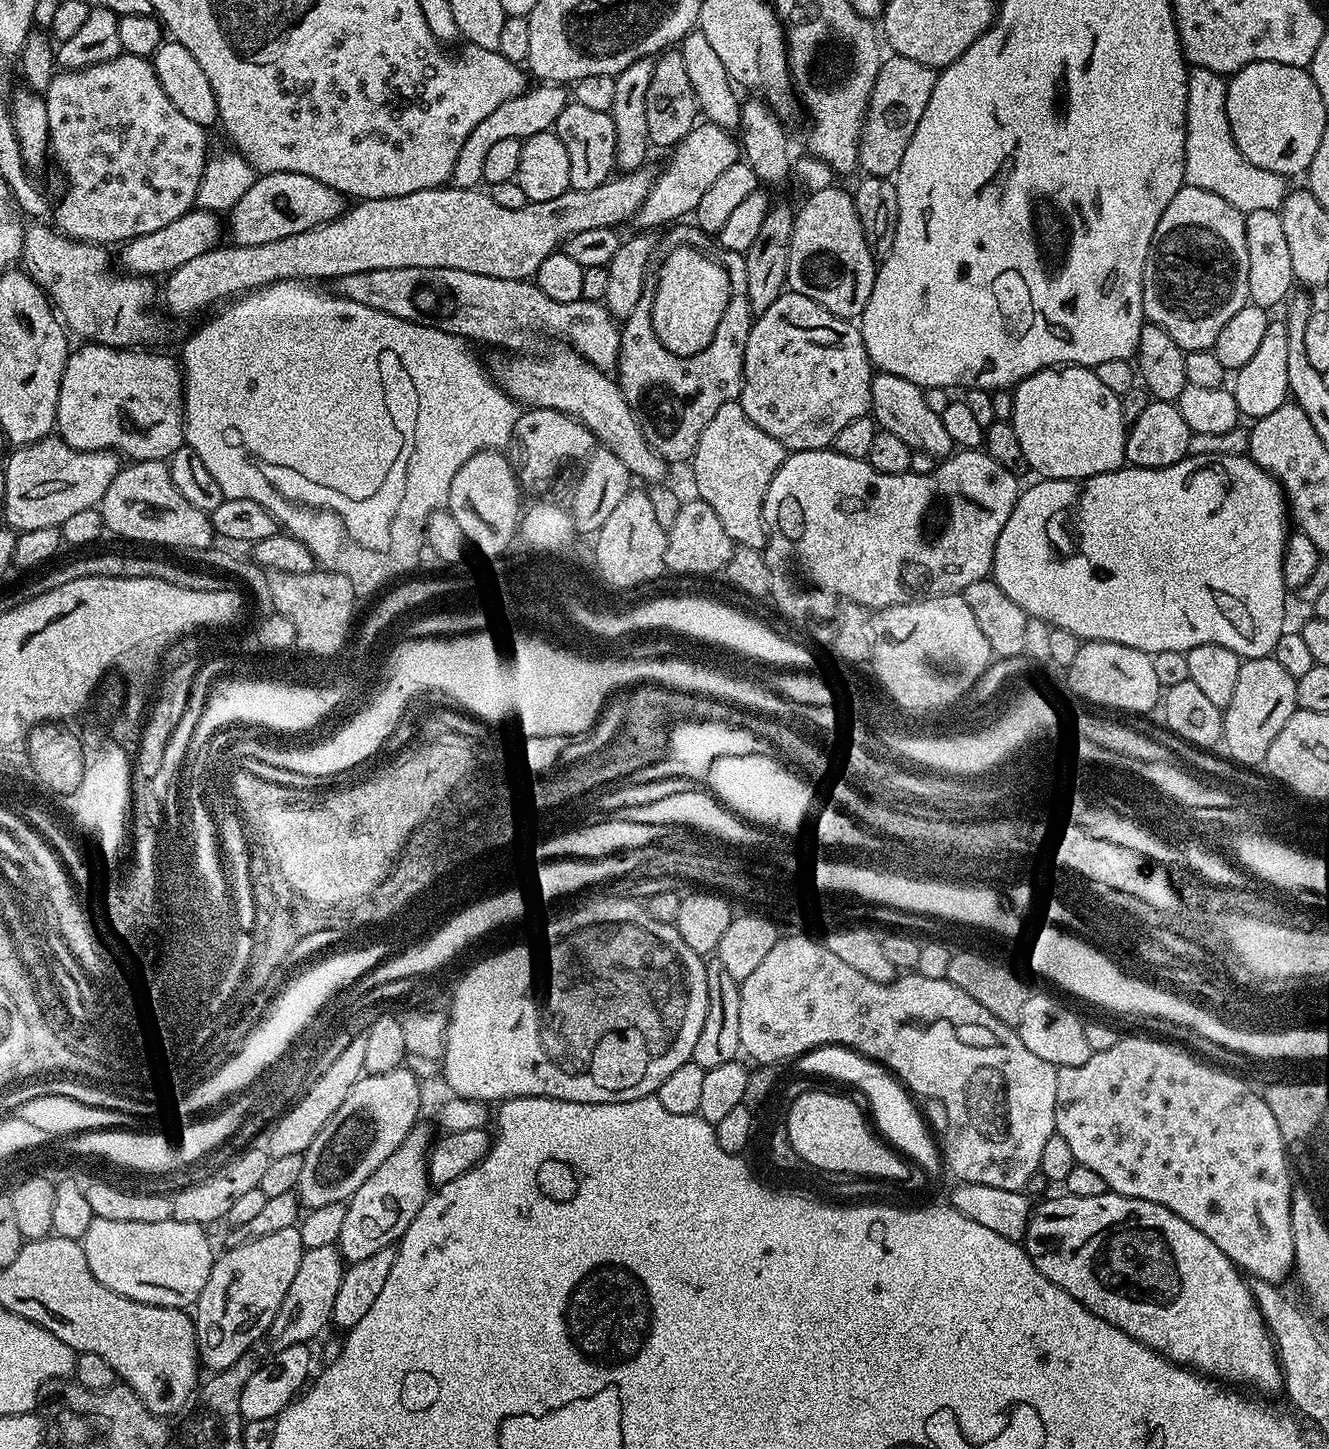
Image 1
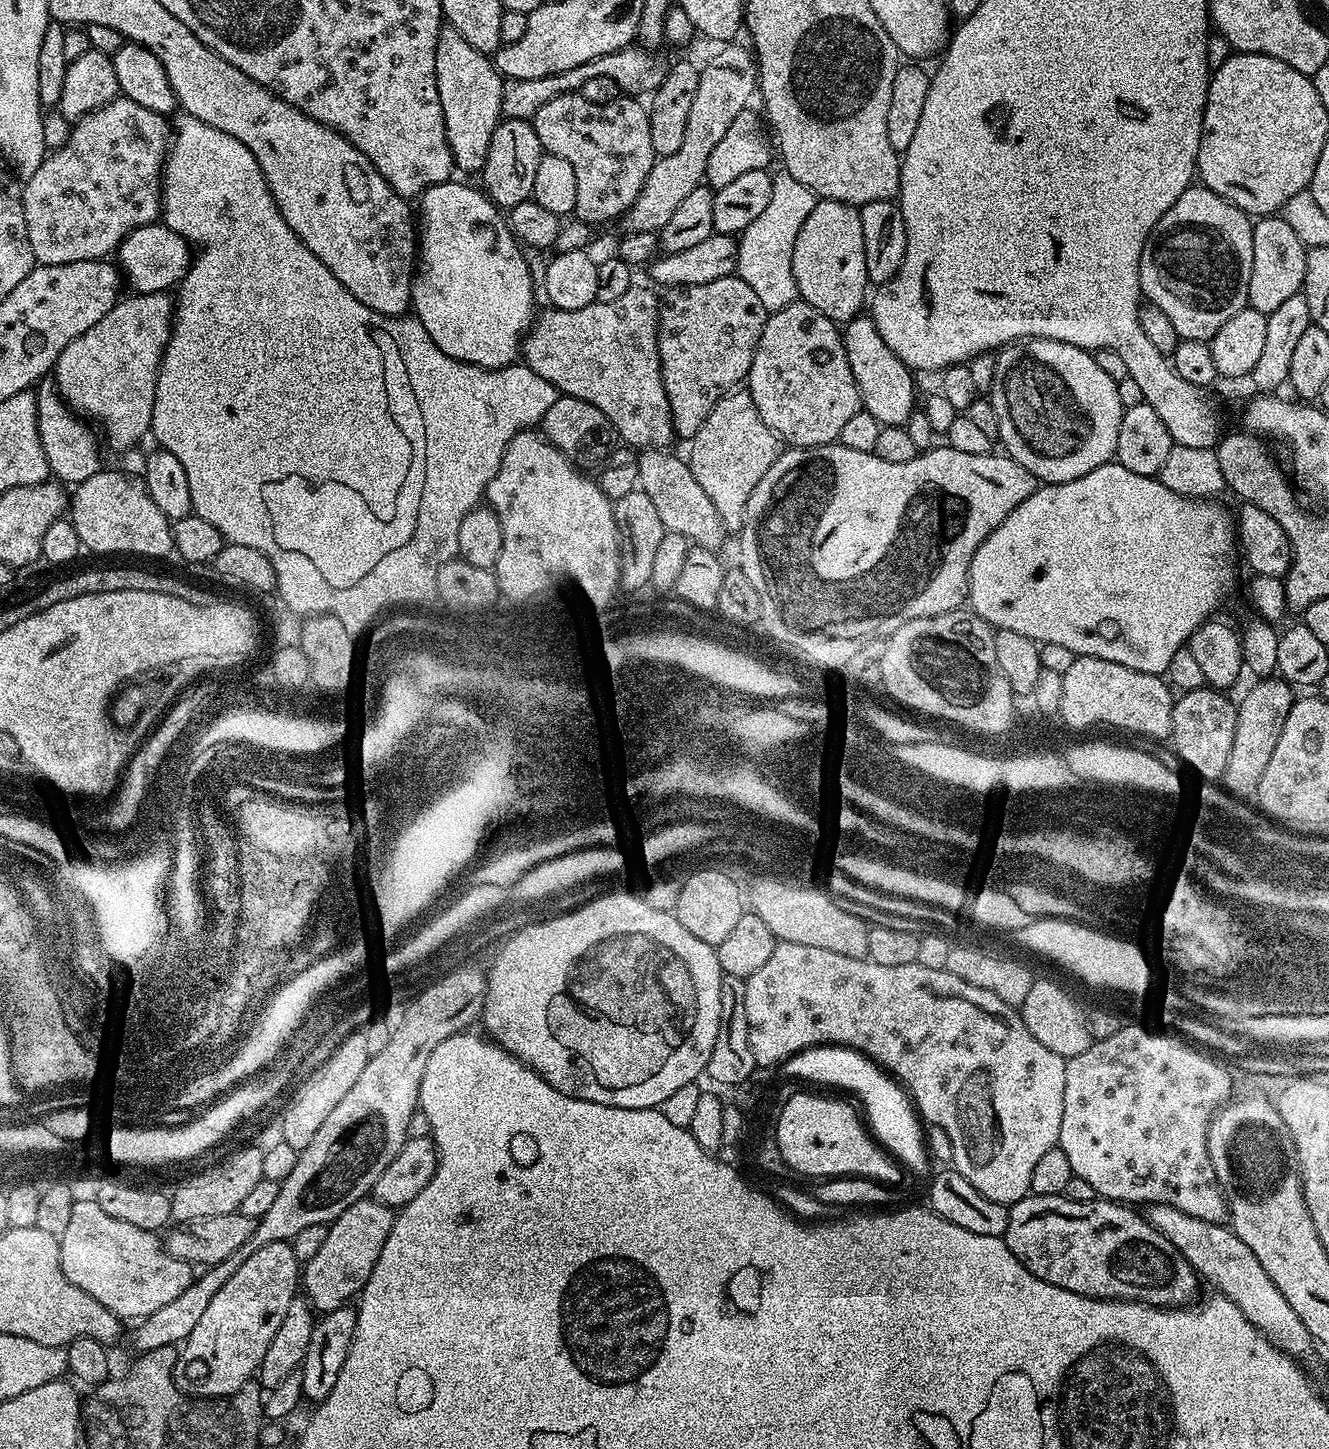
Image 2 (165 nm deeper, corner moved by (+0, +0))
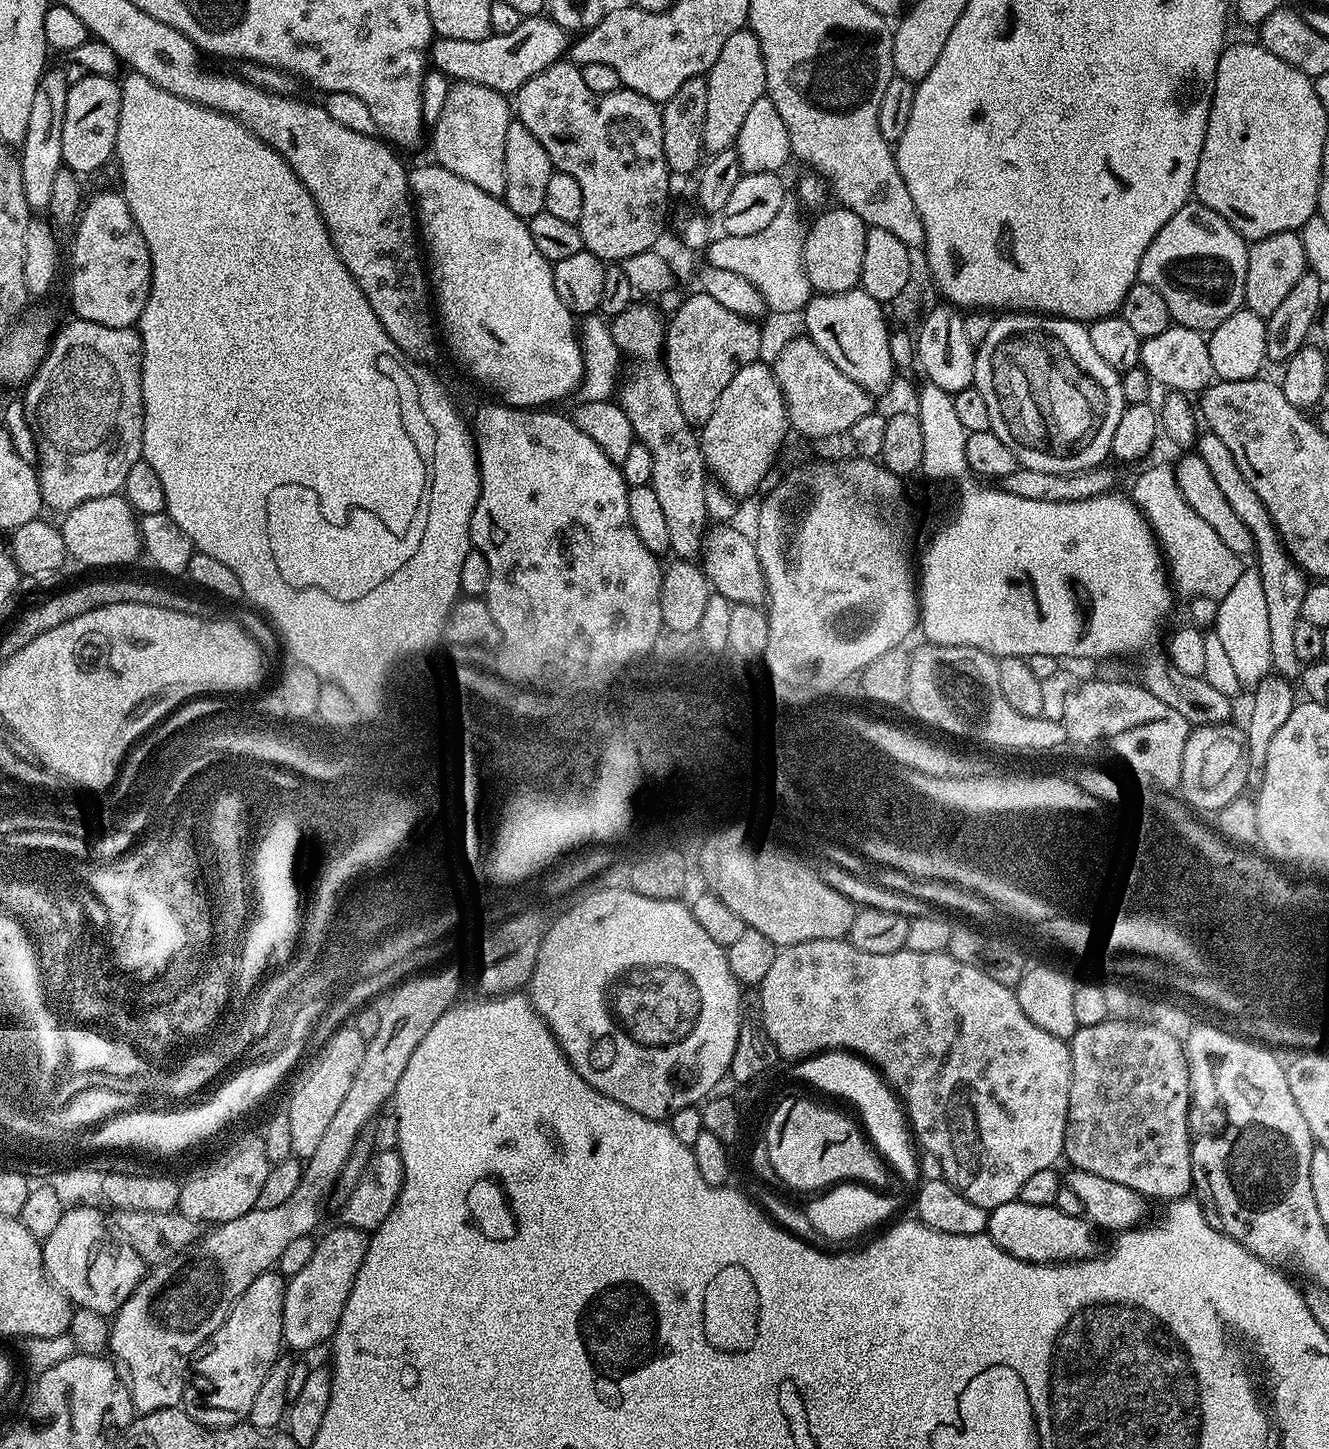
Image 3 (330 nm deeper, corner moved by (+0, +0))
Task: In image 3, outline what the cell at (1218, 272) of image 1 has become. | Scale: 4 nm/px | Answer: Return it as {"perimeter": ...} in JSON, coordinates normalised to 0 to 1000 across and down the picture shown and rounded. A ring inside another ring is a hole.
{"perimeter":[[[895,139],[868,161],[868,167],[862,170],[856,193],[862,197],[868,197],[868,200],[874,203],[887,226],[908,231],[935,210],[940,170],[940,166],[930,160],[922,150],[907,141]]]}

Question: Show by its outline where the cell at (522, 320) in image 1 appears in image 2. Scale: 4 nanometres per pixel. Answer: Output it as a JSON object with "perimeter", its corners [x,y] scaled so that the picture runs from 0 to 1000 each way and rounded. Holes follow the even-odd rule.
{"perimeter":[[[477,197],[462,208],[447,209],[438,211],[438,214],[410,212],[410,215],[401,220],[393,235],[393,248],[405,261],[411,261],[411,264],[418,266],[419,271],[438,275],[438,277],[450,280],[470,307],[479,311],[503,311],[506,308],[506,304],[509,303],[509,300],[506,293],[495,244],[497,205],[488,199]]]}

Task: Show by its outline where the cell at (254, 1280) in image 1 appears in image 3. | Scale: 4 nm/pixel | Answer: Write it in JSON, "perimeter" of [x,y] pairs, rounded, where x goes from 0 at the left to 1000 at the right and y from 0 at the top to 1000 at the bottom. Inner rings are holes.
{"perimeter":[[[210,877],[198,878],[178,896],[172,909],[160,922],[150,930],[143,939],[144,946],[147,946],[147,961],[150,967],[147,972],[152,977],[154,986],[174,986],[186,978],[188,970],[200,948],[212,935],[212,899],[214,898],[214,881]]]}

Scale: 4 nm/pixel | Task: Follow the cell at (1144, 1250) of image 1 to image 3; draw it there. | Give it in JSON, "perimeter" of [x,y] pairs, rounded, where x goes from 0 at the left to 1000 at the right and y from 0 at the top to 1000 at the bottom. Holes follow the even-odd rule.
{"perimeter":[[[766,827],[744,836],[742,852],[753,863],[774,872],[815,870],[825,863],[825,851],[816,839],[799,838],[794,832],[775,832]]]}

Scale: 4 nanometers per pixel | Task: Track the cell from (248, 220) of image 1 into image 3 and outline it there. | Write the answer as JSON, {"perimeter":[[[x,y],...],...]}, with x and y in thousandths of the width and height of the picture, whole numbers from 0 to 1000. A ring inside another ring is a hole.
{"perimeter":[[[75,133],[64,137],[57,153],[54,171],[54,213],[62,221],[84,226],[98,226],[105,222],[113,203],[113,173],[93,135]]]}

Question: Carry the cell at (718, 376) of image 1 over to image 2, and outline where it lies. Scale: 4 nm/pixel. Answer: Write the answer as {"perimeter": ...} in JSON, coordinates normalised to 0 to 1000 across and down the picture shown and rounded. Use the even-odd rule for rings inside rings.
{"perimeter":[[[555,189],[525,197],[516,196],[499,202],[497,208],[495,244],[498,253],[498,264],[501,275],[504,277],[506,293],[512,304],[520,304],[521,301],[525,300],[525,297],[528,297],[528,291],[534,288],[534,283],[537,283],[539,278],[547,271],[552,270],[556,266],[554,265],[556,262],[558,264],[562,260],[567,250],[570,233],[573,233],[575,223],[579,217],[579,216],[574,213],[573,206]]]}

